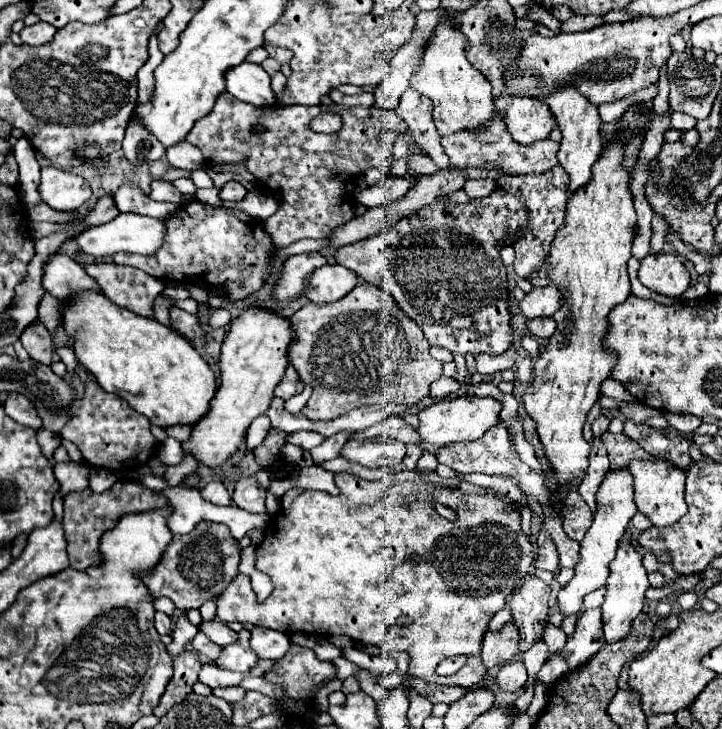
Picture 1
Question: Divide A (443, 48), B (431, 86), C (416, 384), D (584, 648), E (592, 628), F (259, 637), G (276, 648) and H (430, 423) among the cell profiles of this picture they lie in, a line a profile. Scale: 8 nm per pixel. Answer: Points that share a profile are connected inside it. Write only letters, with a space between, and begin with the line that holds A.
A B
C
D E
F G
H

